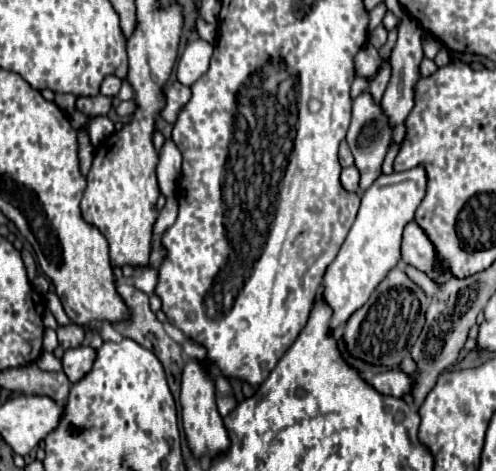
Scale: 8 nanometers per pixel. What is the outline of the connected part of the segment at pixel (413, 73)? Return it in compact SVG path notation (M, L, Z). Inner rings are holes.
M402 17L400 27L398 27L398 39L396 39L396 45L392 47L392 55L390 55L392 77L390 77L390 83L386 87L384 97L380 101L380 107L382 107L382 111L386 111L386 117L390 119L390 127L392 129L396 125L404 123L406 121L406 115L414 107L414 85L420 79L418 65L420 65L422 57L424 57L424 51L422 51L422 29L410 17Z

